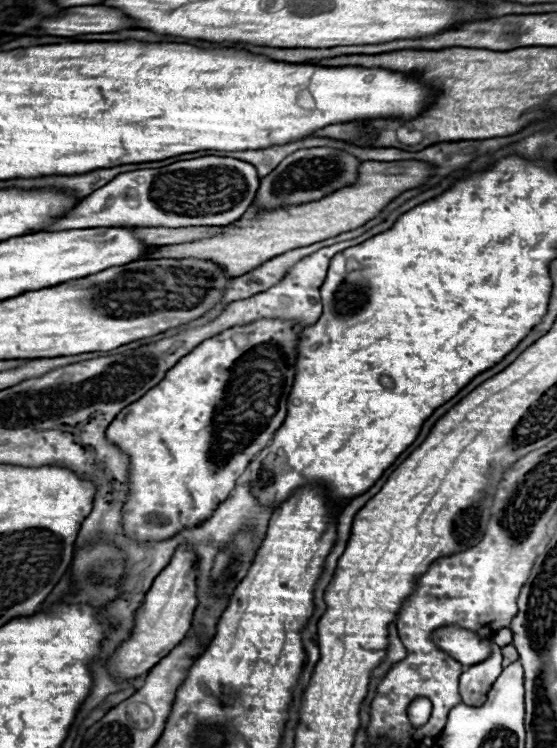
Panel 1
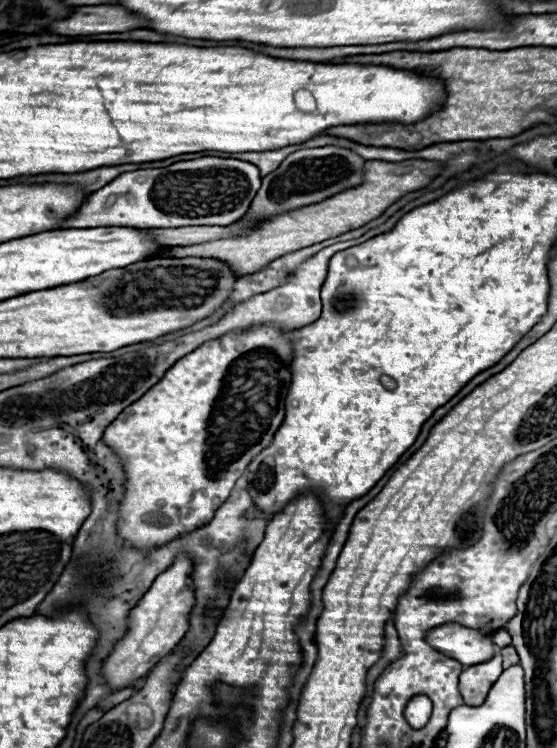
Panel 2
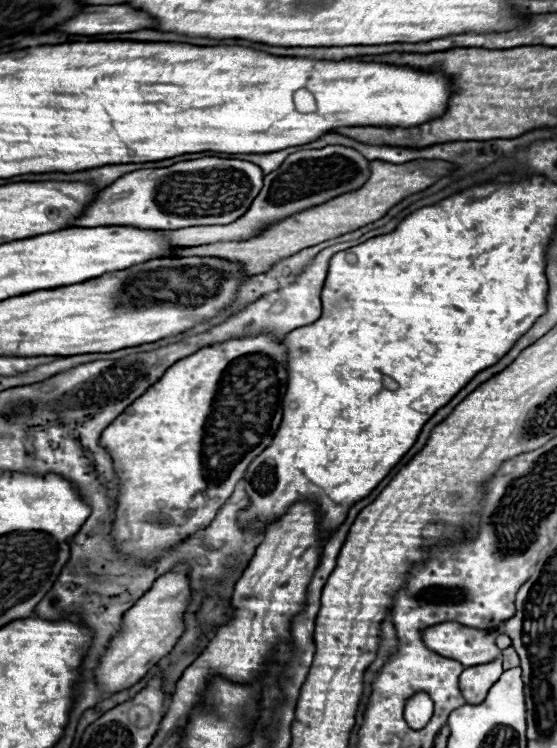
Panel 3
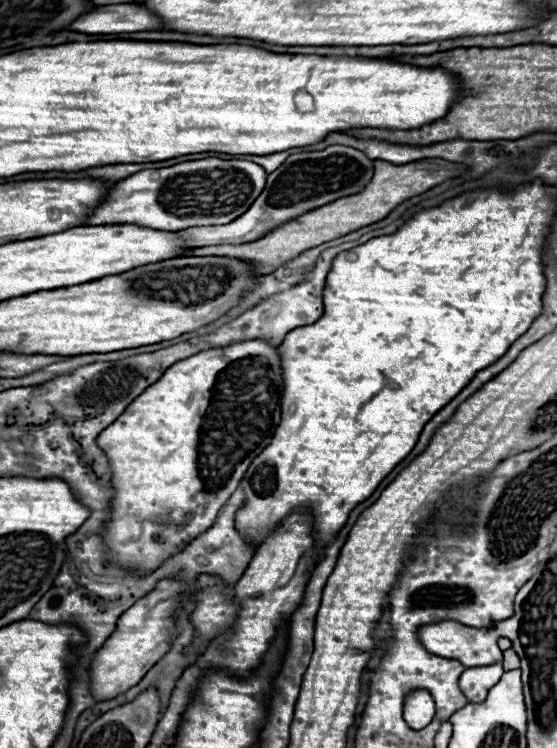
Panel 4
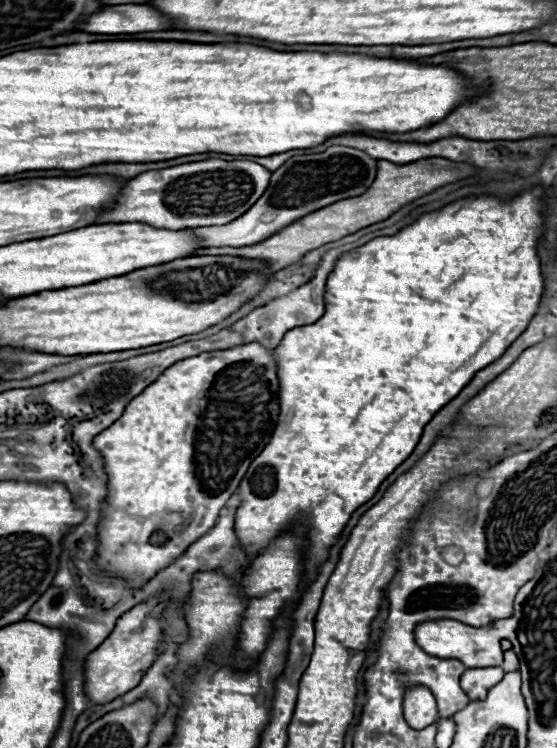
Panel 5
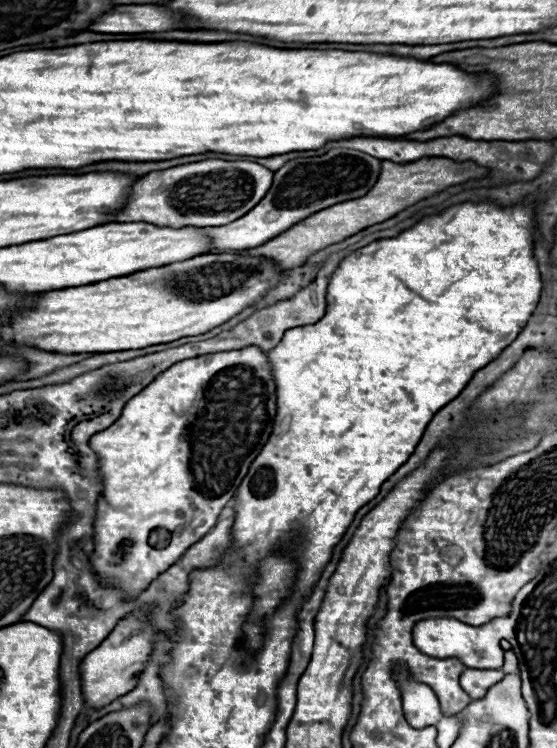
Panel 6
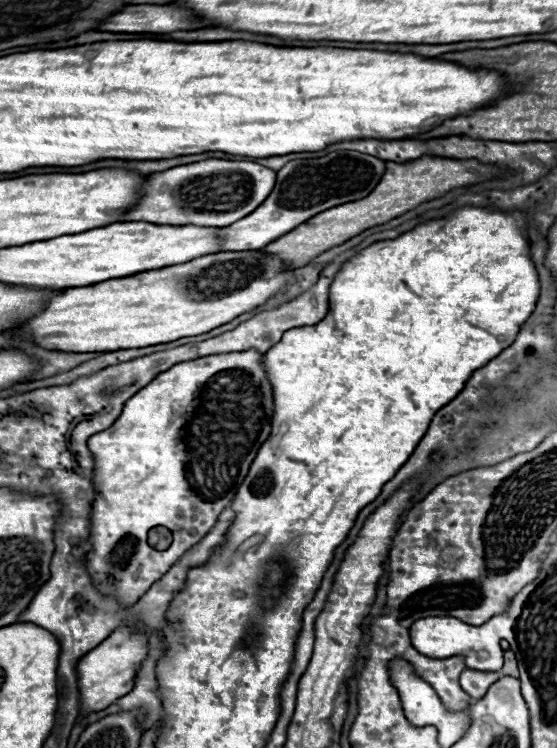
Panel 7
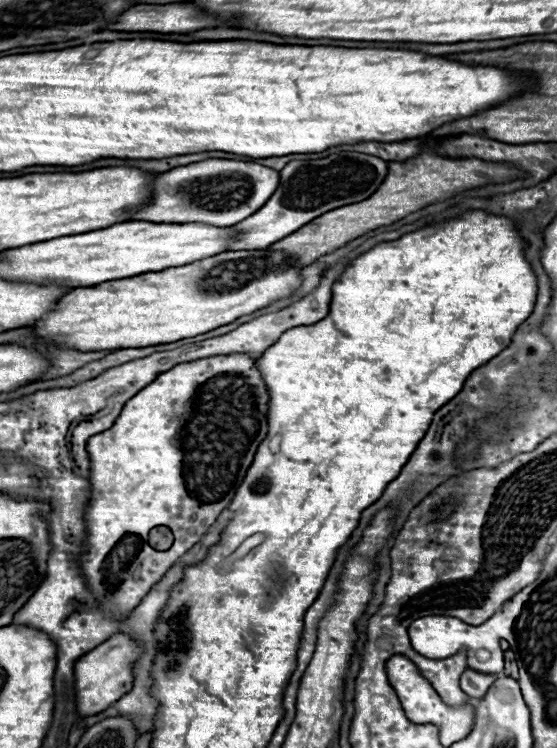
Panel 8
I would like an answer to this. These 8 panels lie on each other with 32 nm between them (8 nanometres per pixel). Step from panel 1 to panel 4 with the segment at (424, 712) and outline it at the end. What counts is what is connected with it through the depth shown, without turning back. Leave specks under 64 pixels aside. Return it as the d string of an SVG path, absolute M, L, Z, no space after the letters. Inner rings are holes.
M418 690L406 696L404 702L404 720L408 722L410 728L420 730L432 722L434 716L434 700L430 698L428 692Z

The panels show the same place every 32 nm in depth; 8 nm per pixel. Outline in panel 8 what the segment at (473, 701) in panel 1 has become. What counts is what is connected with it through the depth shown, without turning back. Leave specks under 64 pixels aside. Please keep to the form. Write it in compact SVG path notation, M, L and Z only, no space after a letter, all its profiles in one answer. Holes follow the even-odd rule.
M468 668L460 678L460 687L470 698L480 700L480 698L484 698L484 694L488 692L490 684L496 678L498 678L498 674L482 674L482 672Z

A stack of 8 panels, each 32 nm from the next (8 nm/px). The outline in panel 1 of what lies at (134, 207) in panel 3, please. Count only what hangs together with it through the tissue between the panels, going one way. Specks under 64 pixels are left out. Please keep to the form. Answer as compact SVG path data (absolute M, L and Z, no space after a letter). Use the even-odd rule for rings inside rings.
M200 156L192 160L178 160L174 164L150 170L124 172L110 180L104 188L92 192L70 212L56 218L42 232L82 230L118 224L138 226L220 226L238 220L256 198L260 178L252 164L224 158L224 156Z

